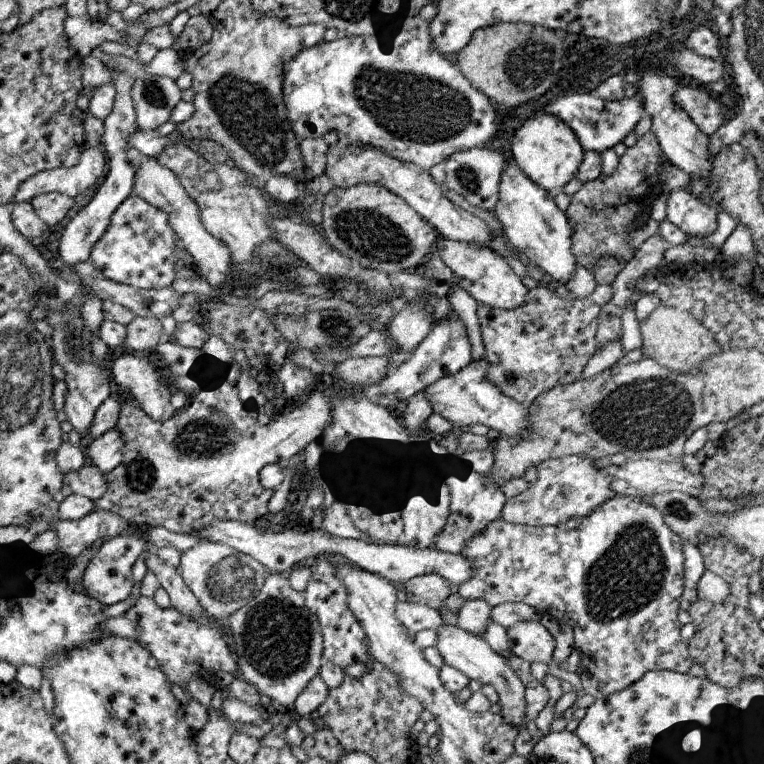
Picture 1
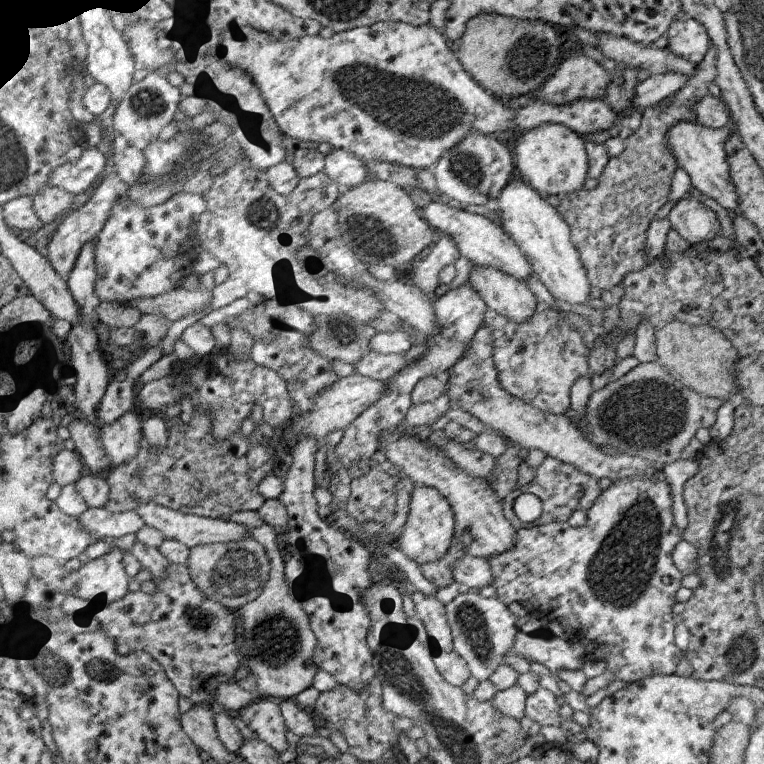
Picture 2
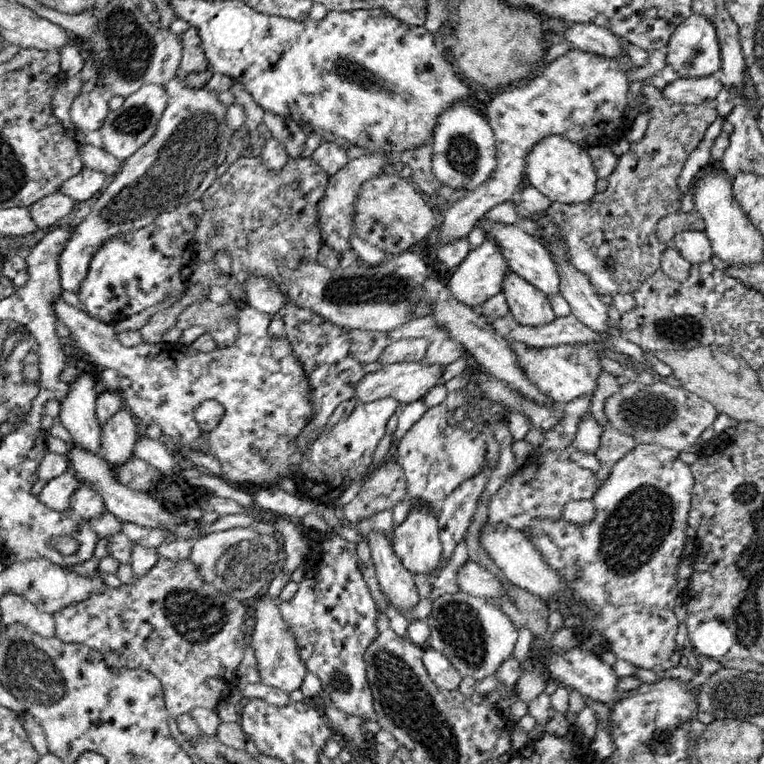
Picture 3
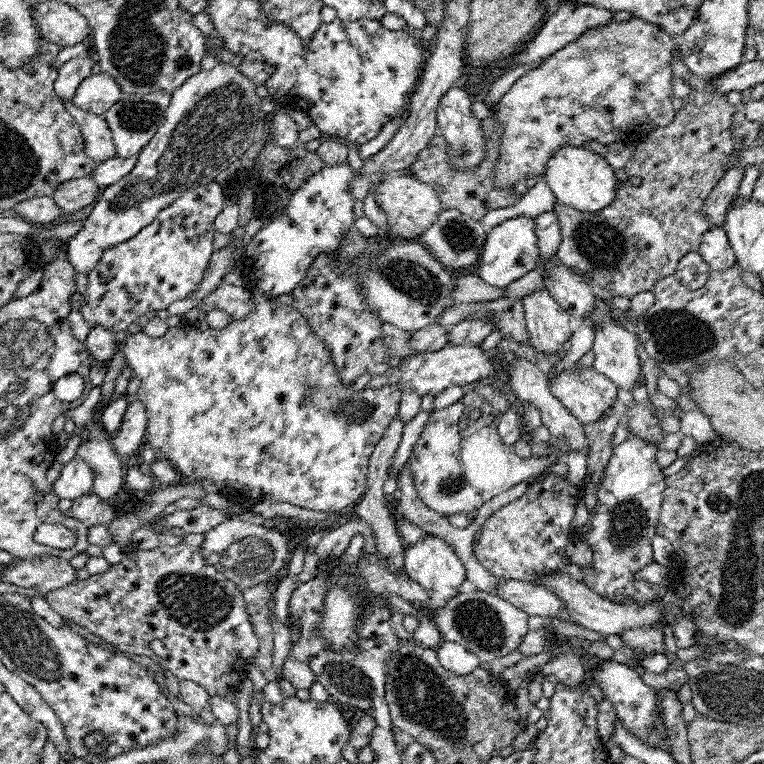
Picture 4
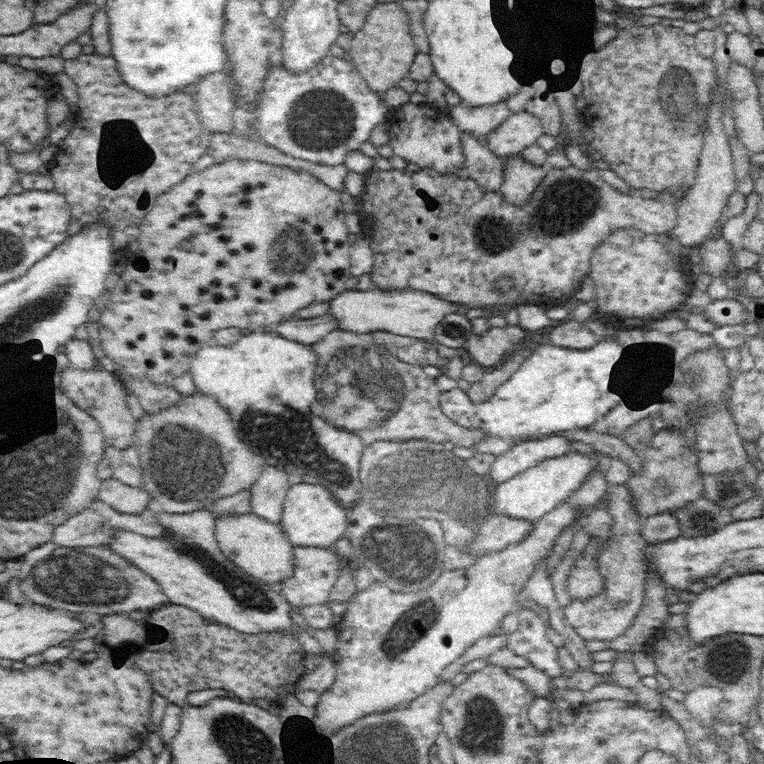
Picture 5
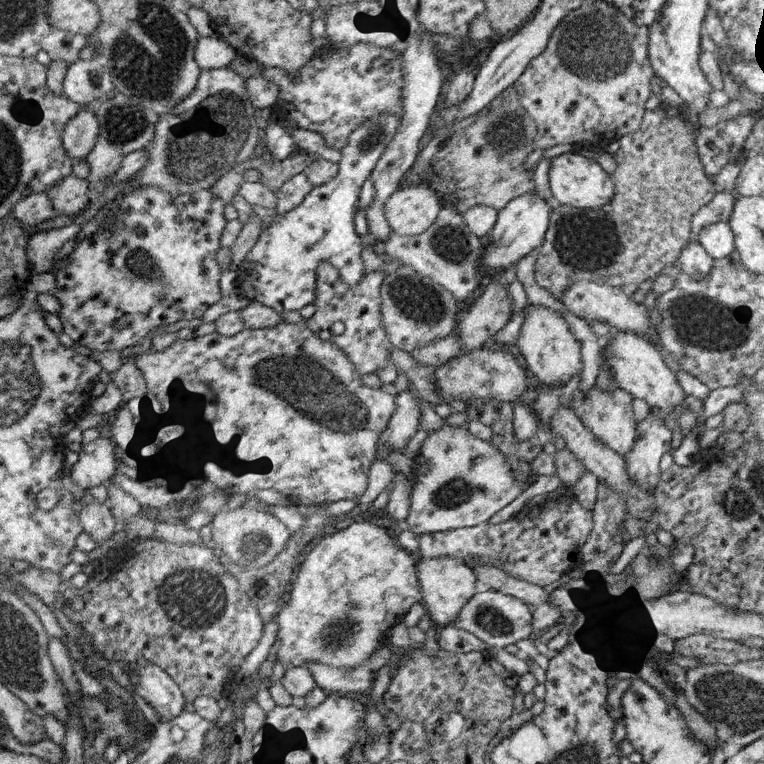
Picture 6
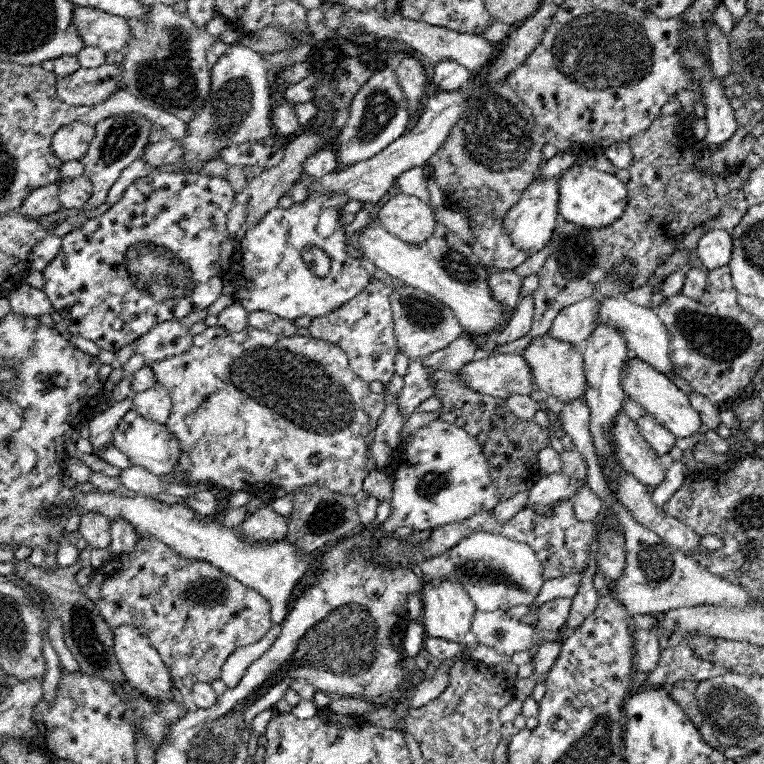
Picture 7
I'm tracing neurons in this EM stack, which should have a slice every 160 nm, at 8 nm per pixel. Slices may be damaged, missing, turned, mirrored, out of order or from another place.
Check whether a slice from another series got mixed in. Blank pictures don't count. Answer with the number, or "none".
5

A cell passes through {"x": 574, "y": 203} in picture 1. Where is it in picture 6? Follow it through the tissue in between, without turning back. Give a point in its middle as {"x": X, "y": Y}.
{"x": 661, "y": 177}

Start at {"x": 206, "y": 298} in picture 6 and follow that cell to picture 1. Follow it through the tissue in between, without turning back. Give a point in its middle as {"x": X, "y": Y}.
{"x": 139, "y": 251}

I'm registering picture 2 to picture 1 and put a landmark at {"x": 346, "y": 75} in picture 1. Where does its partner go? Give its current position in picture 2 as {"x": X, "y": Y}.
{"x": 346, "y": 75}

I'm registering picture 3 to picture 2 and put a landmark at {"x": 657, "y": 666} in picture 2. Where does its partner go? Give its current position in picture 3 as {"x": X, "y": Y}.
{"x": 663, "y": 660}

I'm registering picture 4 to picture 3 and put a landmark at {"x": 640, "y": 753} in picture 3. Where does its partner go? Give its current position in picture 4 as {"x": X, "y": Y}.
{"x": 641, "y": 749}

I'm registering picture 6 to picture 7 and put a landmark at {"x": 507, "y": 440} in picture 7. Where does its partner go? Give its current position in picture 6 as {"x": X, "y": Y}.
{"x": 515, "y": 449}

